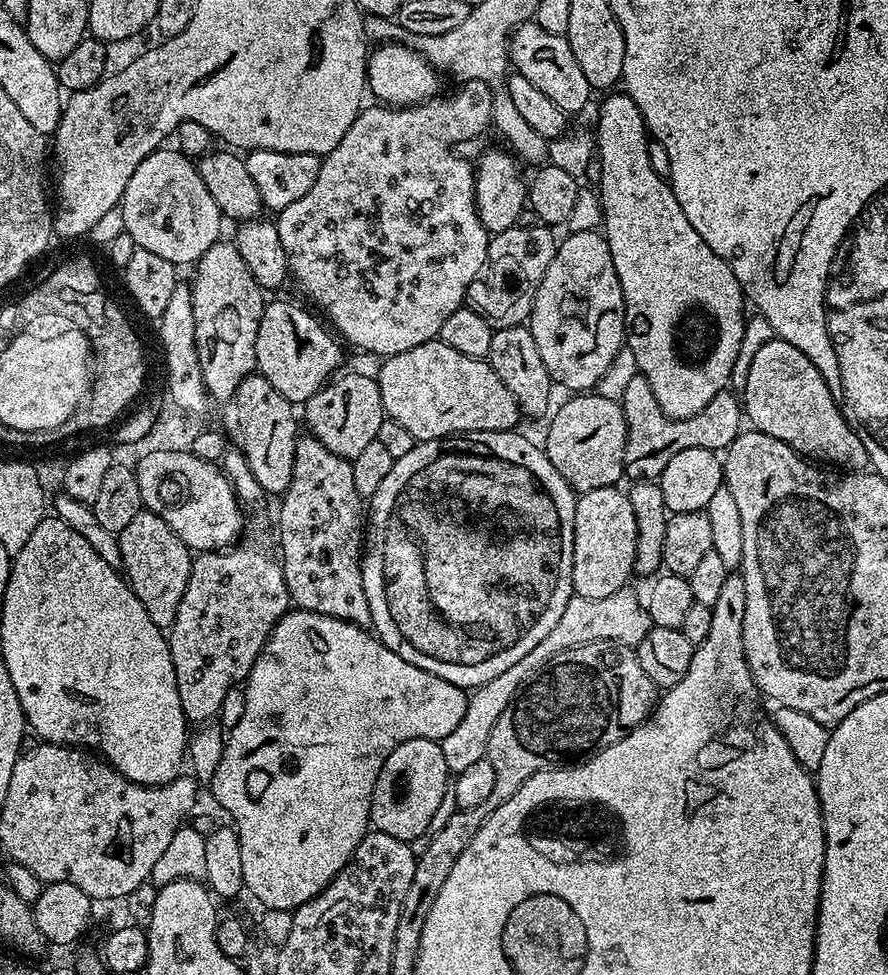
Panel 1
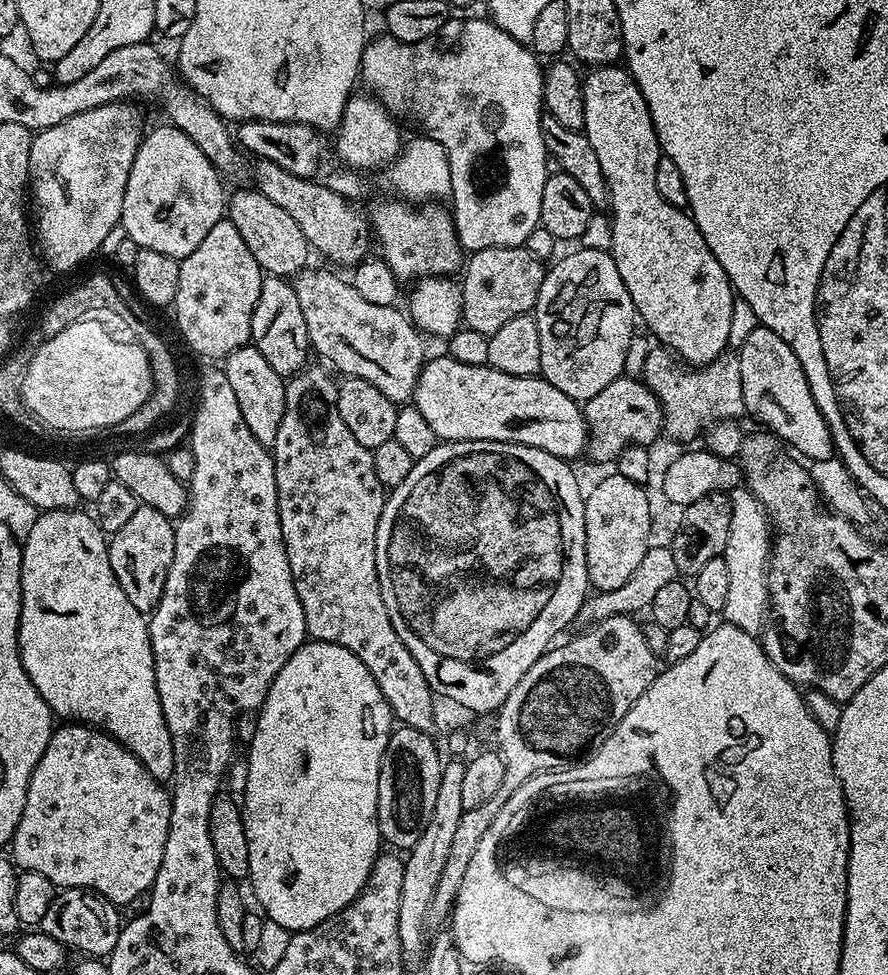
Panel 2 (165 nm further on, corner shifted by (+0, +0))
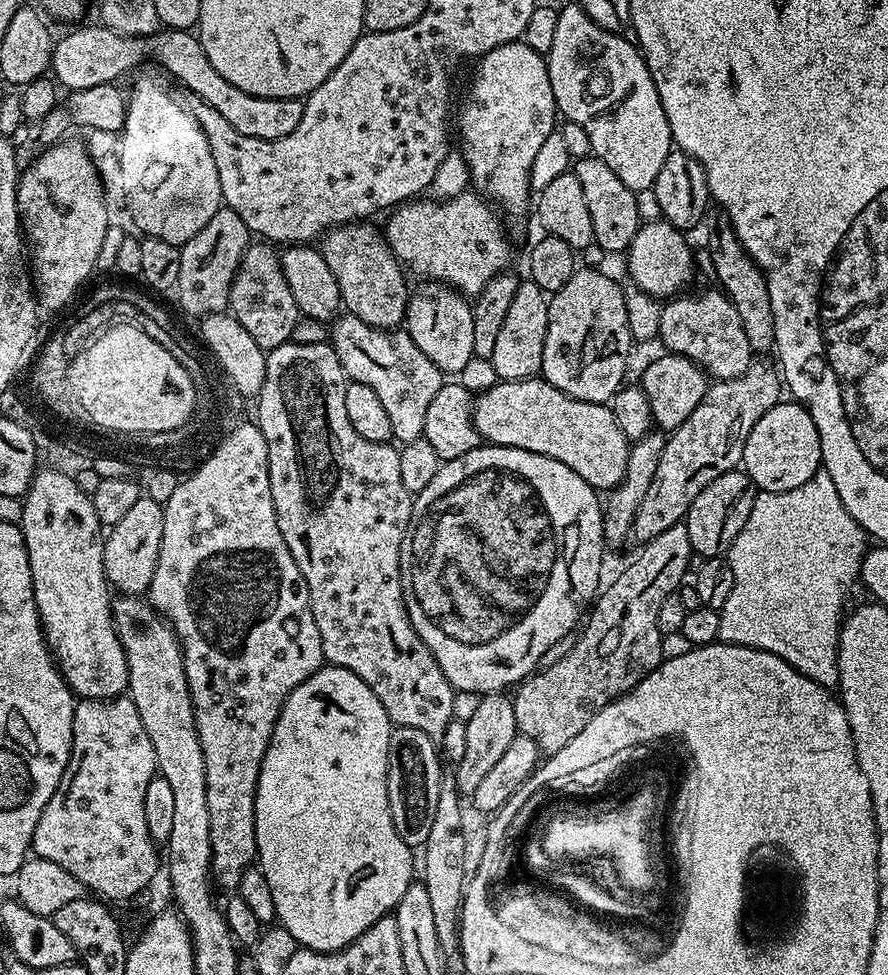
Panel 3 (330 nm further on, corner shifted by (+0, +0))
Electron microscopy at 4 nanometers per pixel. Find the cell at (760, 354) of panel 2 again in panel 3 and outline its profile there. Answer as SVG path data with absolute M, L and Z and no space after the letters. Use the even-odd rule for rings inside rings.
M721 222L716 228L716 253L712 256L712 268L716 271L719 287L724 295L732 300L738 318L742 318L742 327L746 329L746 339L750 341L753 353L771 353L776 347L774 338L774 314L770 310L770 290L768 280L760 267L750 258L750 254L740 244L736 231L727 222Z

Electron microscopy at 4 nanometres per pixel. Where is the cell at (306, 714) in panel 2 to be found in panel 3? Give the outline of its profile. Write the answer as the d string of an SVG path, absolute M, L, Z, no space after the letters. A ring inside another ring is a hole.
M325 666L318 669L314 674L310 674L310 678L306 678L306 682L302 682L290 693L284 700L284 705L280 708L278 714L278 722L272 731L270 742L266 746L266 754L262 758L262 766L258 774L258 782L256 783L256 797L254 798L254 834L256 835L256 860L258 861L258 869L265 876L266 883L270 886L270 894L273 895L274 906L276 907L276 920L279 927L290 930L290 934L294 934L297 945L301 948L312 948L315 952L337 952L339 948L345 948L350 942L354 942L365 932L370 930L370 926L374 926L374 922L378 922L378 918L395 913L398 902L402 898L402 894L406 894L406 890L414 882L412 876L412 852L413 849L406 842L402 842L402 838L398 838L398 830L394 830L394 818L390 818L390 806L388 805L388 751L390 750L390 738L392 737L392 729L394 722L386 714L386 710L382 706L382 702L378 702L378 698L374 694L374 690L370 690L370 686L366 686L366 682L362 682L362 678L358 678L358 674L354 674L345 668L335 666Z

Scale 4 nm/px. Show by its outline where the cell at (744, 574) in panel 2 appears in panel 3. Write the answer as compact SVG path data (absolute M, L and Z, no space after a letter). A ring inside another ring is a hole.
M819 470L808 482L803 482L802 486L782 493L757 491L754 510L750 510L750 518L746 518L746 526L742 526L742 534L738 534L738 538L726 553L726 558L734 570L734 590L730 590L730 598L726 598L726 606L718 609L720 613L720 640L726 644L757 648L763 652L774 654L785 660L790 666L794 666L794 670L806 674L806 678L818 682L818 686L829 690L835 689L840 683L838 649L840 648L840 626L846 612L844 599L847 598L852 583L854 585L857 583L860 567L864 561L864 553L868 551L869 547L870 540L864 527L858 522L854 522L854 518L850 518L846 506L842 506L842 498L838 498L838 490L834 490L834 478L830 478L828 472Z

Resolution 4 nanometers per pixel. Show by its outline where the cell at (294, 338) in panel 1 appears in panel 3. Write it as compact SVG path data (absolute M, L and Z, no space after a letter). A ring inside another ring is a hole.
M249 243L230 286L228 308L231 315L246 326L250 338L254 338L260 348L271 350L289 343L295 337L292 335L296 332L296 323L301 323L302 317L294 302L294 294L290 294L290 286L286 286L280 252L271 243Z

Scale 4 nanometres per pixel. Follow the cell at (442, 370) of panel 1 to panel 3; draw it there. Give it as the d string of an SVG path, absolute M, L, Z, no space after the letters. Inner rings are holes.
M533 378L530 380L501 380L500 383L494 385L489 392L479 393L479 395L475 397L472 405L472 421L480 437L487 441L489 445L502 448L517 448L518 450L530 450L534 454L542 454L546 458L554 458L558 462L570 466L570 470L574 470L574 474L578 474L578 478L582 478L590 487L597 490L611 490L615 488L616 485L623 482L624 475L628 469L628 450L630 442L622 434L622 429L618 426L618 422L614 422L614 414L612 413L611 407L609 407L608 404L582 402L581 400L570 398L565 392L558 390L543 378Z

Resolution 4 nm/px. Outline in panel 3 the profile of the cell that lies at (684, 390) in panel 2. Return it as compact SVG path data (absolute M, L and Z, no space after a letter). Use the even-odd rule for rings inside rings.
M716 286L705 292L692 291L671 297L661 307L659 343L664 343L671 355L693 360L713 381L746 374L748 367L754 363L754 353L750 341L746 339L742 318L738 318L738 310L734 310L731 298Z

